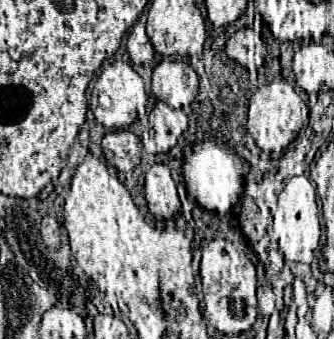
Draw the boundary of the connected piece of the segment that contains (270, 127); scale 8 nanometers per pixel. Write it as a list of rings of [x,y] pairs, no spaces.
[[[273,80],[265,86],[261,86],[249,100],[249,120],[247,120],[247,130],[253,136],[255,144],[263,150],[263,152],[271,152],[271,154],[281,154],[299,134],[299,130],[303,128],[303,124],[307,122],[307,114],[309,108],[307,104],[301,100],[301,96],[295,92],[295,88],[291,84],[287,84],[285,80]]]

